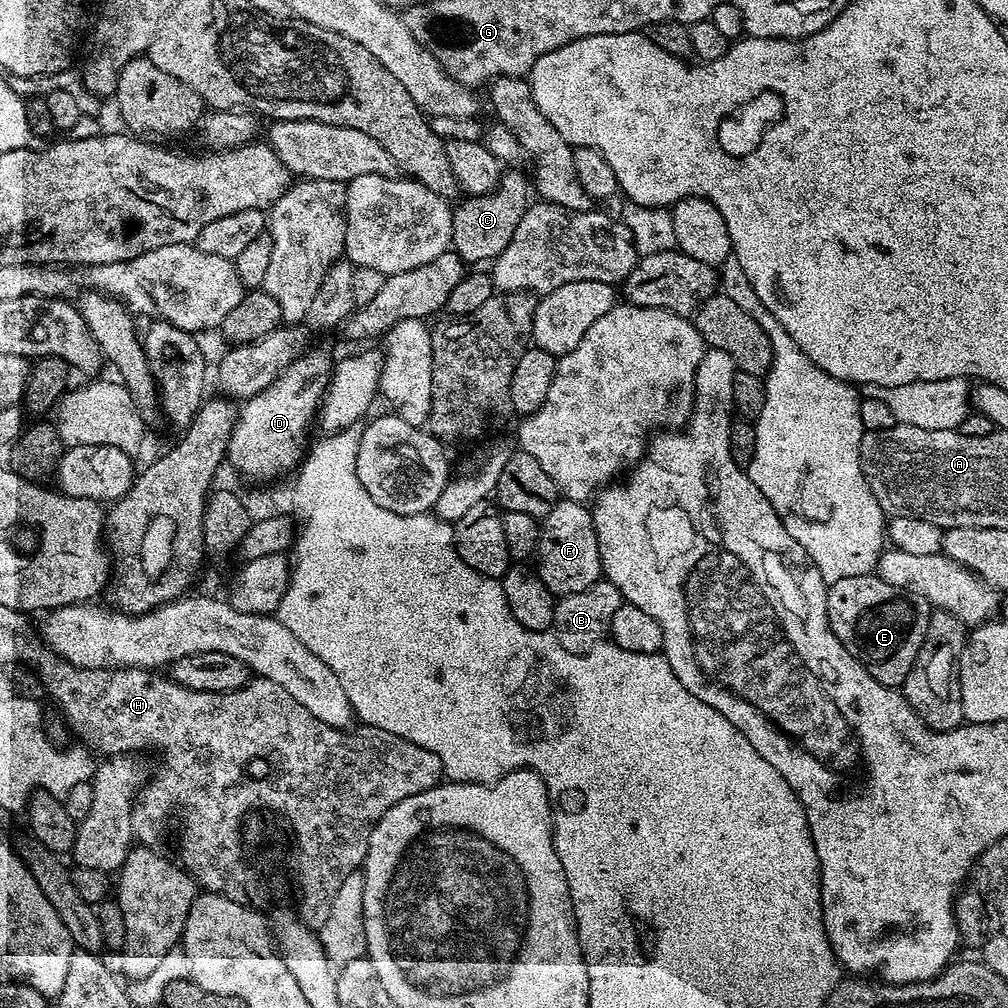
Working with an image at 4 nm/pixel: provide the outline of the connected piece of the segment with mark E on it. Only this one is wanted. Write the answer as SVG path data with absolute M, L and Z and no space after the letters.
M869 574L842 578L828 585L826 610L830 630L834 630L838 642L842 642L882 686L899 689L926 638L926 626L933 613L928 600L890 586L881 576Z

